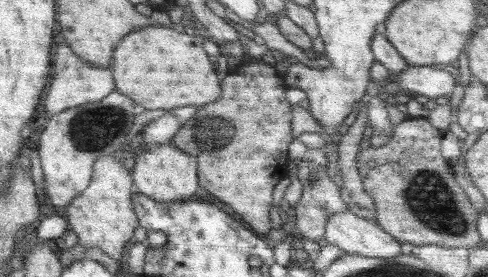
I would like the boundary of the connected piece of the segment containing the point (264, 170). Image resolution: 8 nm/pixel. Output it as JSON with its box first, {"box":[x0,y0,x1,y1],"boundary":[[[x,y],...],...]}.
{"box":[171,58,296,235],"boundary":[[[261,58],[243,60],[233,72],[223,78],[223,96],[211,104],[198,107],[193,118],[183,123],[178,135],[171,140],[175,148],[199,162],[203,188],[213,196],[219,196],[219,200],[231,206],[241,216],[241,220],[245,220],[255,232],[263,232],[264,235],[275,232],[275,228],[271,226],[273,204],[287,183],[287,172],[291,172],[291,144],[295,144],[296,138],[291,128],[291,112],[296,105],[287,102],[287,88],[285,75],[276,67]]]}

